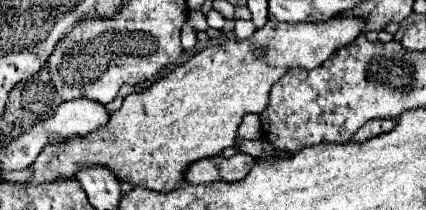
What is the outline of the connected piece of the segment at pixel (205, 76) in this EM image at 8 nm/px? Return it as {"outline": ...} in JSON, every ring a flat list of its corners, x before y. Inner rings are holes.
{"outline":[[331,18,319,24,277,24,267,22,247,40,225,40,223,44,205,48,195,54,187,64,171,70,167,76,153,82,141,94,129,94,119,108,109,118,109,124,83,136,71,138,61,144,49,144,33,162,33,176,25,182,25,186,35,186,39,182,57,182,61,178,75,178,79,168,103,166,115,174,119,182,127,182,131,186,143,186,155,192,171,192,183,184,183,172,187,164,217,156,225,148,235,146,237,128,245,114,261,114,269,102,269,90,287,70,291,68,317,68,321,66,337,48,349,44,355,34,363,30,363,22,359,18],[255,48,263,48,265,56,255,58]]}

